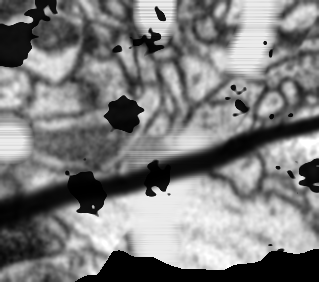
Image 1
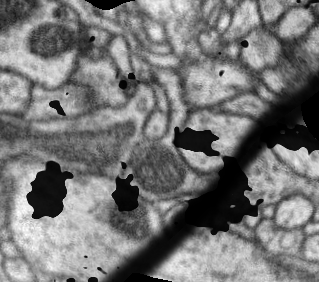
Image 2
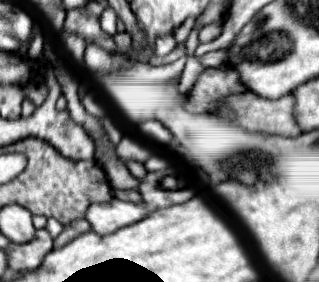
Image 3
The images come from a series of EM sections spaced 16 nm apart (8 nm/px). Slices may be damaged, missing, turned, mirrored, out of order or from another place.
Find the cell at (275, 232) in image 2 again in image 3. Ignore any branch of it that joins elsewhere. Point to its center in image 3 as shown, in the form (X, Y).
(28, 256)

